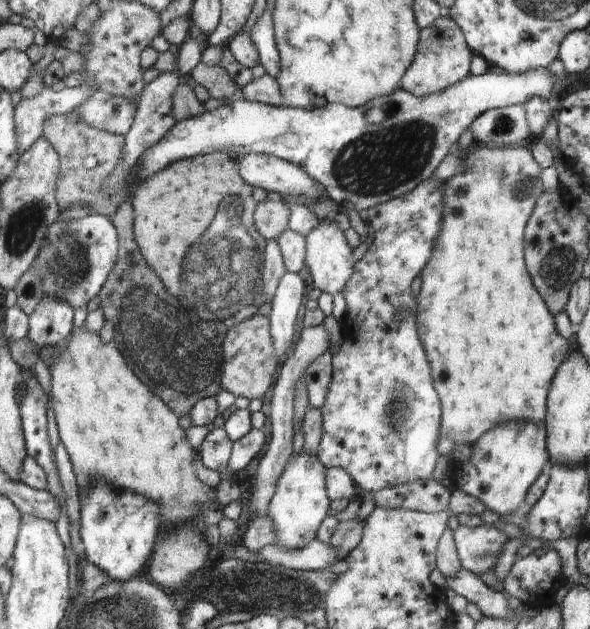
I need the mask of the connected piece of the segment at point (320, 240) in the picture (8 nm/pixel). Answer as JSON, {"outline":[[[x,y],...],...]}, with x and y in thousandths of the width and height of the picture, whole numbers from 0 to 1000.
{"outline":[[[546,348],[542,356],[517,375],[519,410],[517,421],[525,429],[527,447],[539,461],[554,464],[563,471],[581,464],[590,452],[590,442],[597,440],[597,423],[603,423],[597,417],[595,391],[586,388],[586,377],[578,361],[568,353]]]}

